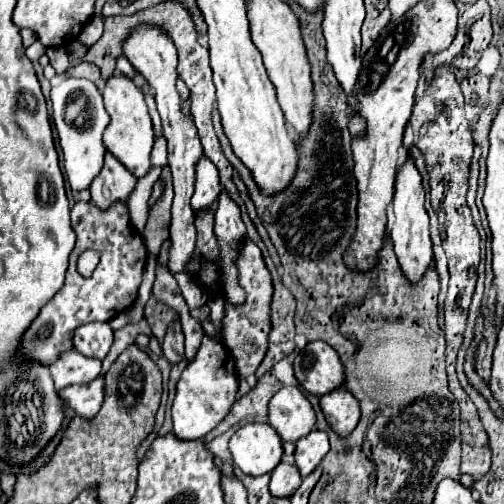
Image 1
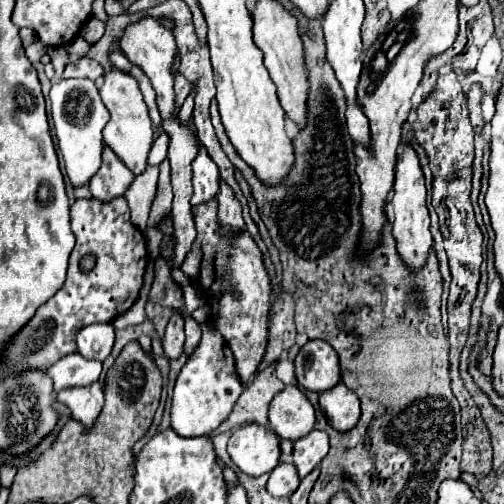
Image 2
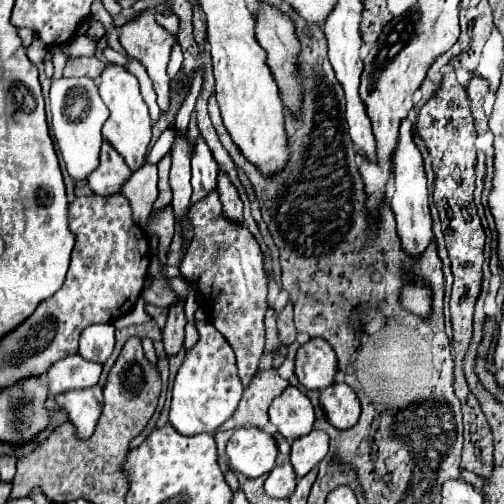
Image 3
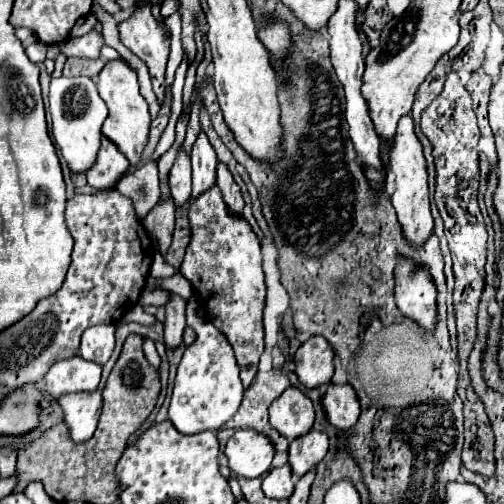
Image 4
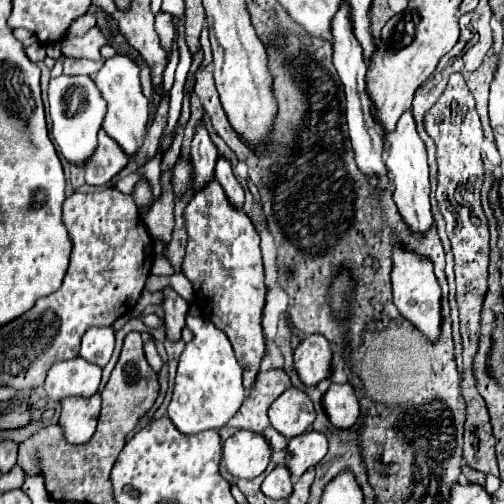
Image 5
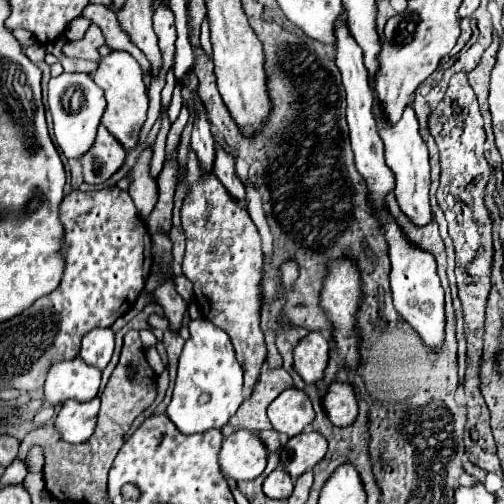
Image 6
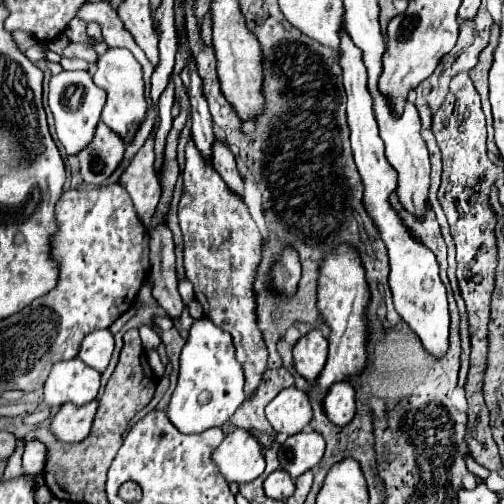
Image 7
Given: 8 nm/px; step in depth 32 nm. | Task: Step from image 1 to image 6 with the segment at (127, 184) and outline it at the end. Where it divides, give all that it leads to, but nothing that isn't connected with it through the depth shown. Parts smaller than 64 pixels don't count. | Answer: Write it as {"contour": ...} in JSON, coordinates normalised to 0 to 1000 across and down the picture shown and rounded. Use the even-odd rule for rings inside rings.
{"contour":[[[198,250],[183,294],[159,313],[167,361],[171,365],[210,361],[242,329],[246,313],[250,313],[246,290],[206,250]]]}

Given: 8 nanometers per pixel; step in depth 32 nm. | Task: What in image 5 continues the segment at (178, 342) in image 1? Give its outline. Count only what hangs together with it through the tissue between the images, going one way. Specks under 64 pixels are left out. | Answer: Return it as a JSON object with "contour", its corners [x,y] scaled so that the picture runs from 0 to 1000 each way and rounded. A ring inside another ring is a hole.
{"contour":[[[337,567],[317,575],[321,583],[321,611],[325,611],[325,639],[329,639],[329,667],[337,675],[353,675],[357,659],[365,651],[365,635],[373,623],[373,599],[357,591]]]}

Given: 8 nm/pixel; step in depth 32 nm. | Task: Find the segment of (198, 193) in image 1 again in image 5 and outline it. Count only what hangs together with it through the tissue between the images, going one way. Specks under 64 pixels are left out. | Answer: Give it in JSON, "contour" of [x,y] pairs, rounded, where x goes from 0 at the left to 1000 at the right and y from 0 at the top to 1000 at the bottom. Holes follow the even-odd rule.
{"contour":[[[397,246],[385,258],[381,274],[381,321],[385,321],[385,373],[405,369],[413,357],[425,353],[425,325],[433,313],[433,298],[421,286],[409,246]]]}

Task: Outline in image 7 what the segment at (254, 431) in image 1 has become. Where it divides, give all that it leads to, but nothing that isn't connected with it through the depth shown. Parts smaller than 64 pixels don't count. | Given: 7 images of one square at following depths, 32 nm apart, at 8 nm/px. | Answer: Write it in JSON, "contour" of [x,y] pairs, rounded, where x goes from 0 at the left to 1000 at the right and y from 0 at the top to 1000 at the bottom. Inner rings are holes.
{"contour":[[[464,853],[452,861],[429,897],[421,897],[421,917],[452,960],[500,956],[524,937],[528,925],[520,885],[488,853]]]}

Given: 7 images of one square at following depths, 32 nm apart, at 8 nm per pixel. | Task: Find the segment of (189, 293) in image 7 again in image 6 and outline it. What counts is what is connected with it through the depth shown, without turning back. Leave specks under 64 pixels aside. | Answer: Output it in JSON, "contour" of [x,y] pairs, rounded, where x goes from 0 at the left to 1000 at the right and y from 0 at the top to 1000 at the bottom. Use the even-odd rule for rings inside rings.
{"contour":[[[345,546],[345,562],[349,577],[371,599],[377,601],[385,595],[383,563],[365,546]]]}

